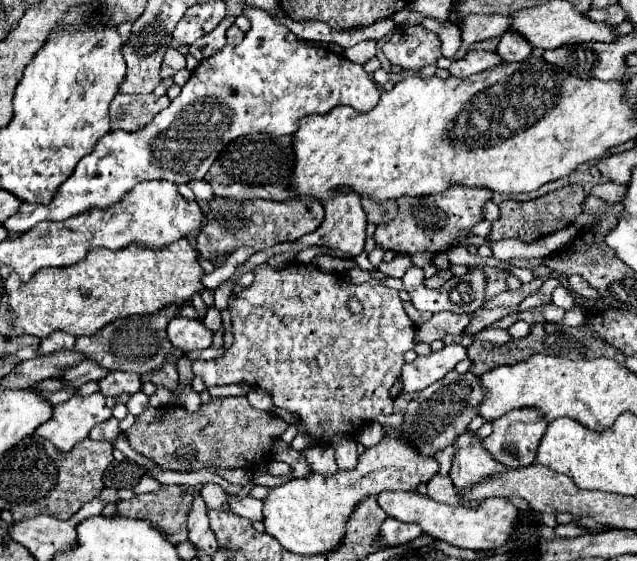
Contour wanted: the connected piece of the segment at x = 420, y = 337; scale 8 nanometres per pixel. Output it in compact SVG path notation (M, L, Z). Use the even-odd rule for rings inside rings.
M440 312L434 314L428 324L418 326L416 330L416 340L424 344L432 344L434 340L442 340L444 334L462 334L464 328L470 324L470 314L450 314L450 312Z

